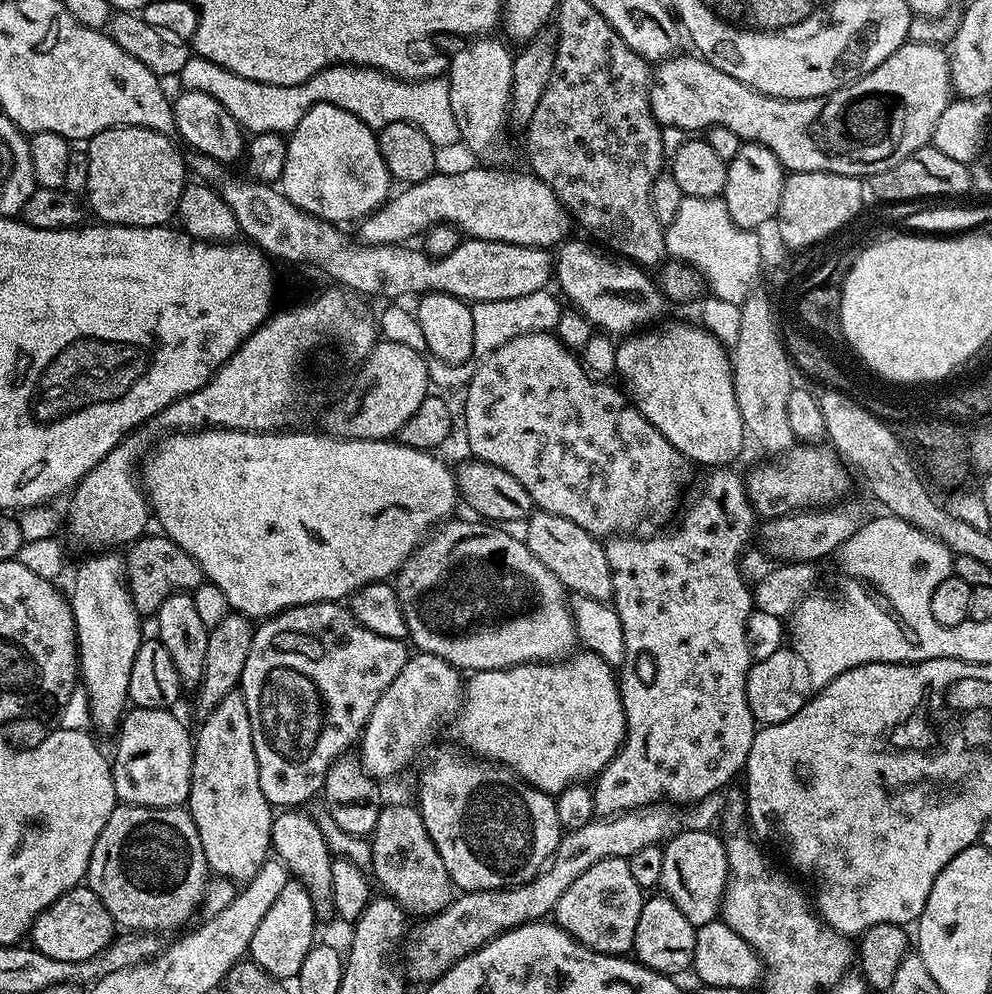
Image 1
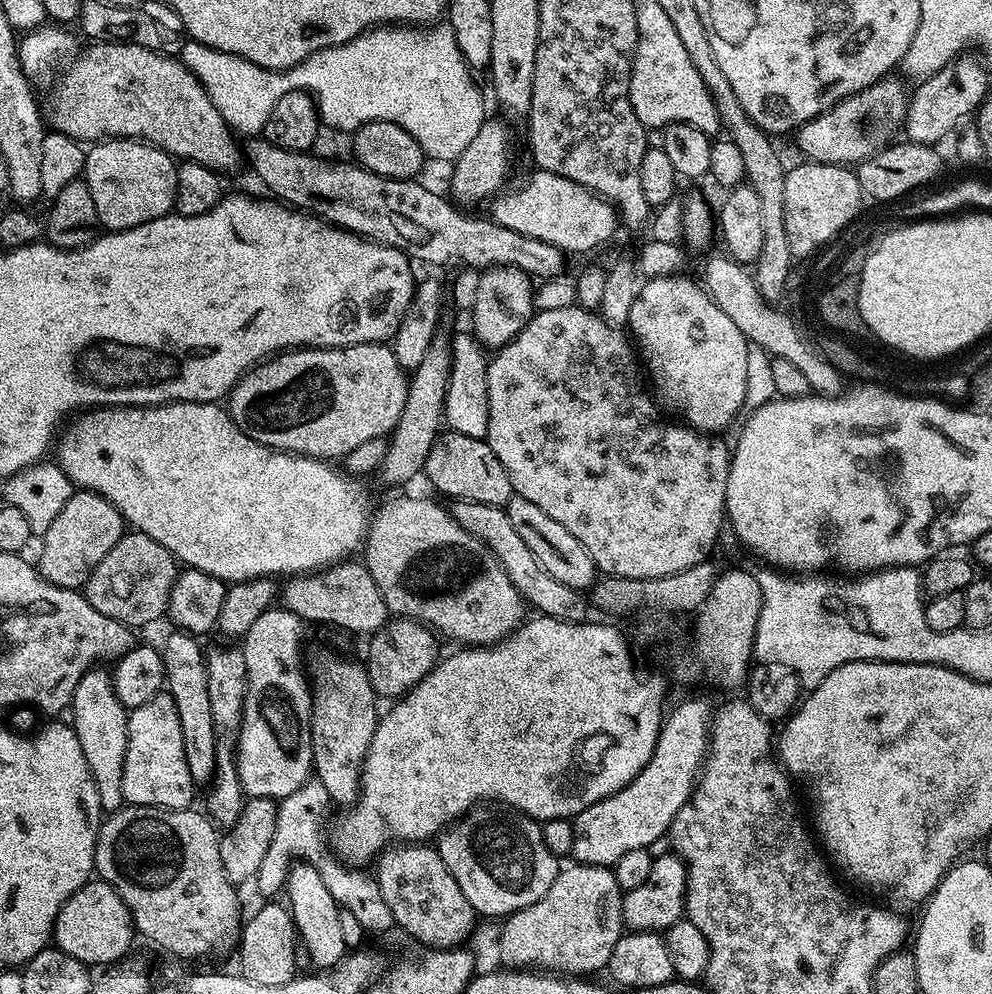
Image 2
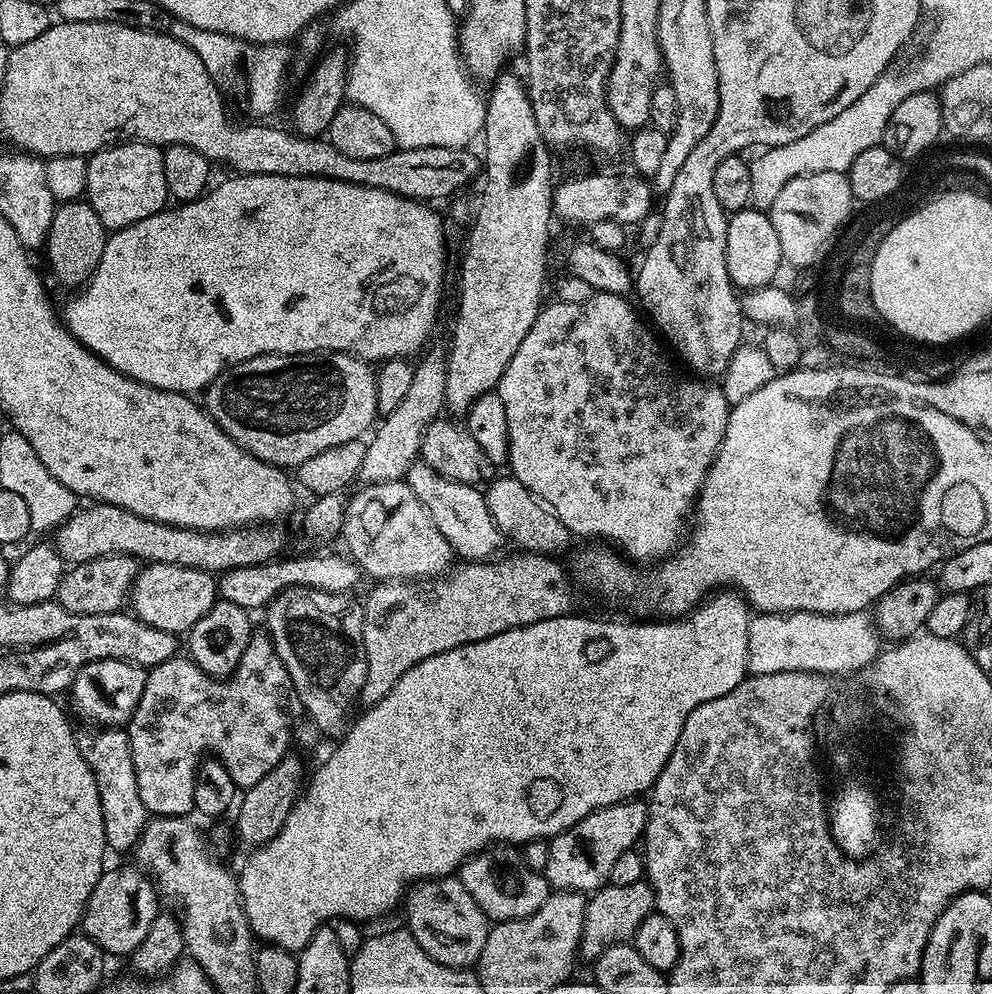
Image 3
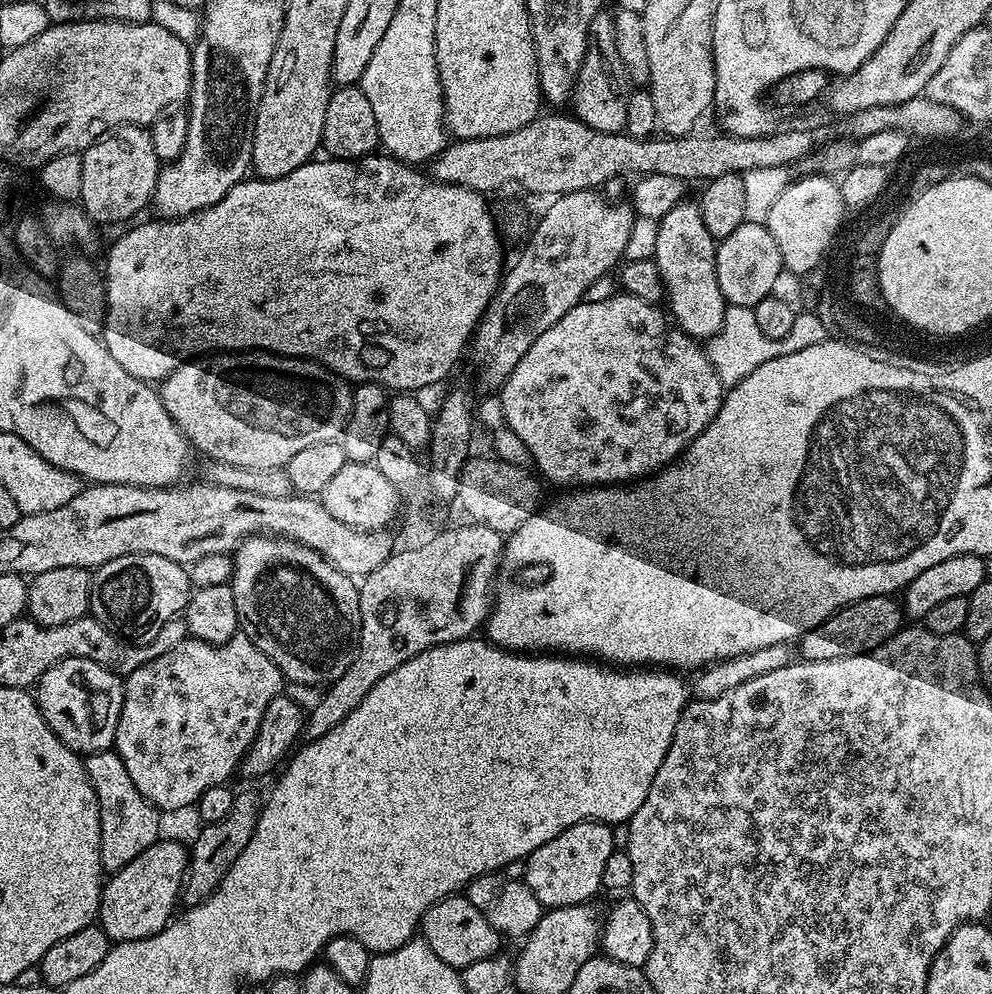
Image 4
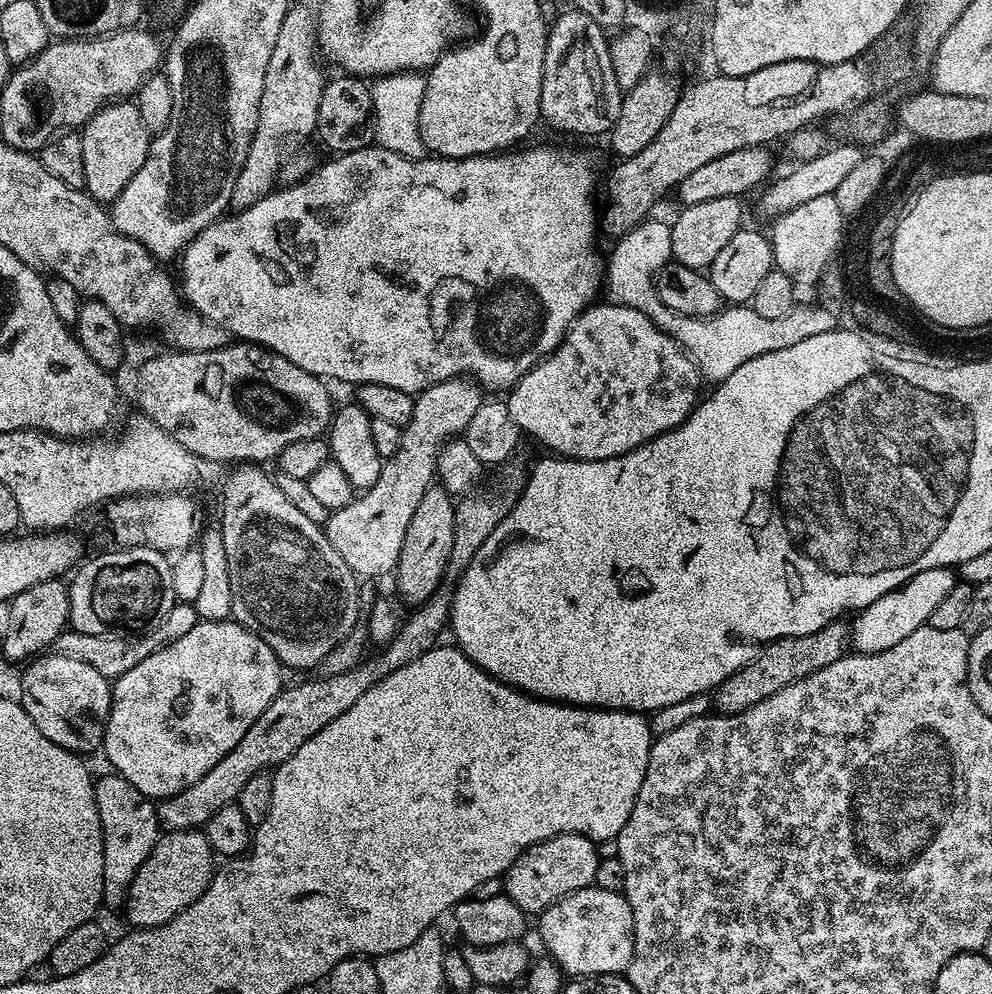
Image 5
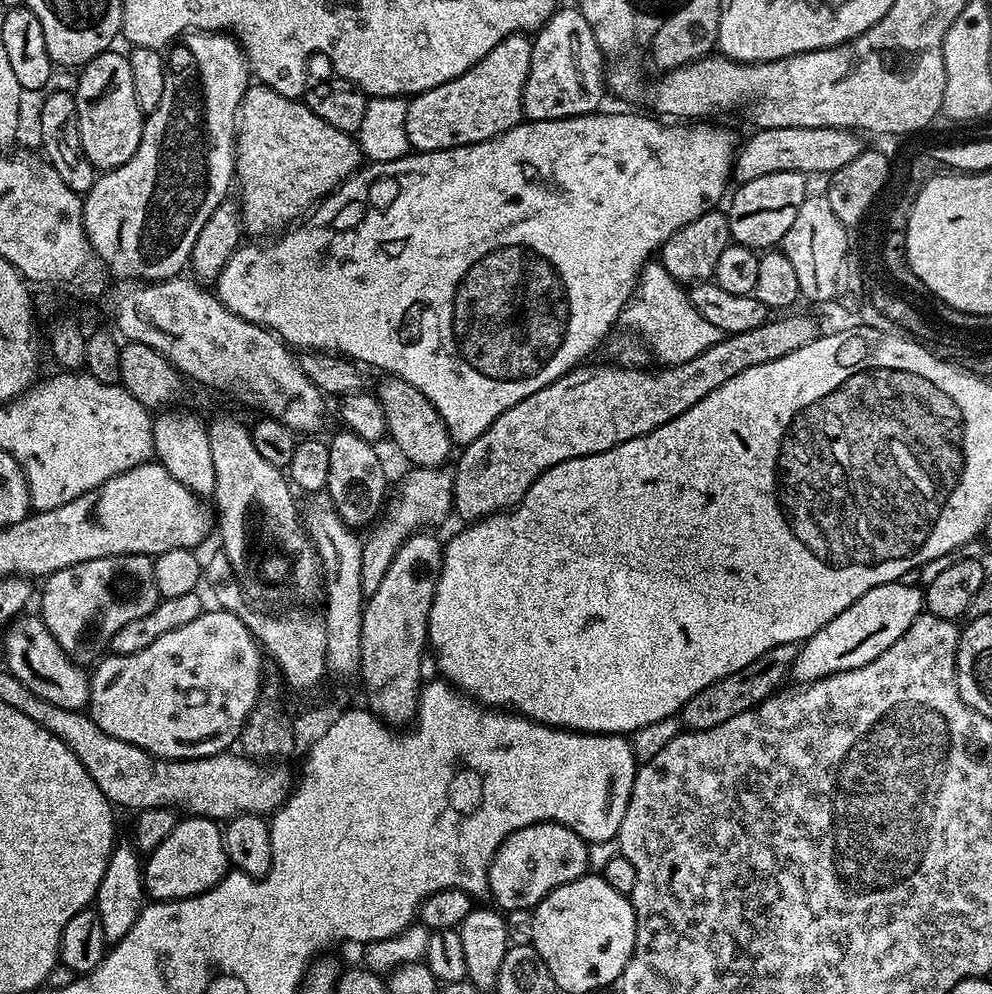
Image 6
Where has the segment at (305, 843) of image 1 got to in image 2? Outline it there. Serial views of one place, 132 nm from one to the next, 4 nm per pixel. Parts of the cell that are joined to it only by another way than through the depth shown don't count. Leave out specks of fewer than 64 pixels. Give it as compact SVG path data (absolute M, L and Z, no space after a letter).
M296 862L292 865L286 885L287 894L286 904L294 918L296 934L302 941L303 951L308 953L309 965L316 970L333 968L349 951L346 941L342 939L341 906L336 903L330 890L326 890L313 864Z

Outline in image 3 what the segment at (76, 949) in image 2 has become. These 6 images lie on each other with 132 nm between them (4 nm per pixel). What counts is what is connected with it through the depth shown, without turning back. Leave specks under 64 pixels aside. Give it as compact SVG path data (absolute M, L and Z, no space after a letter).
M109 867L105 870L86 902L82 921L83 935L92 939L109 957L127 957L132 953L142 938L146 938L146 933L150 931L154 918L162 908L157 885L139 867L131 867Z

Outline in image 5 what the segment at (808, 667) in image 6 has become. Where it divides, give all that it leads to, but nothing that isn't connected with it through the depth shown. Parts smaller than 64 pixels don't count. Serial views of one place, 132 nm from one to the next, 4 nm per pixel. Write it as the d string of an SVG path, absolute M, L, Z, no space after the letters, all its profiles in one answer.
M931 568L922 570L922 574L914 574L900 588L882 594L870 606L859 609L856 622L850 626L850 644L857 653L881 652L890 650L890 646L898 646L902 638L910 638L914 630L927 625L930 614L938 610L938 605L954 590L958 576L952 568Z

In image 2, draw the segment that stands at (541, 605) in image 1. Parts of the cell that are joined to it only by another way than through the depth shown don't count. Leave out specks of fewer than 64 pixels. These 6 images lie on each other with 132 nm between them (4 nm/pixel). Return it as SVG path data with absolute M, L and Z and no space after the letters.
M400 496L392 500L368 525L362 563L370 578L382 590L389 613L396 618L427 624L441 637L453 636L460 646L487 646L505 640L526 619L526 601L507 576L498 557L452 516L447 507L420 496Z

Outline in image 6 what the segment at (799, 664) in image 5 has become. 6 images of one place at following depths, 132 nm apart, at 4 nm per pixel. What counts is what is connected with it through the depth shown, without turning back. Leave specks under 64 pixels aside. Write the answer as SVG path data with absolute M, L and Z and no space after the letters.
M794 644L774 646L774 650L766 650L766 654L754 658L750 666L726 674L726 678L718 678L718 682L710 682L706 690L698 690L698 694L694 694L694 698L690 698L690 702L686 702L680 709L678 716L683 727L694 732L710 730L714 726L722 726L722 722L730 722L730 718L738 718L738 714L755 708L773 695L784 679L789 679L797 651L797 645Z

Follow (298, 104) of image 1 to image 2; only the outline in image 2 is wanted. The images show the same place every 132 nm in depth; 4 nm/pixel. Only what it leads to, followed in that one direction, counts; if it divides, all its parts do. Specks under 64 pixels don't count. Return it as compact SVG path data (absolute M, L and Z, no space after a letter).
M436 22L431 26L377 26L361 32L345 44L335 44L321 52L310 54L301 64L286 68L283 72L271 72L241 56L222 50L214 50L202 42L188 38L180 45L178 58L192 71L194 78L202 82L210 102L218 109L218 114L227 122L233 133L244 138L256 138L263 133L266 118L274 110L274 102L287 92L308 92L316 102L316 111L325 125L351 134L366 122L394 122L402 126L418 146L422 146L425 157L454 162L474 134L484 125L484 96L476 85L473 69L462 58L454 30L446 22Z

